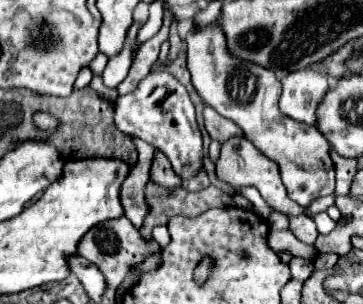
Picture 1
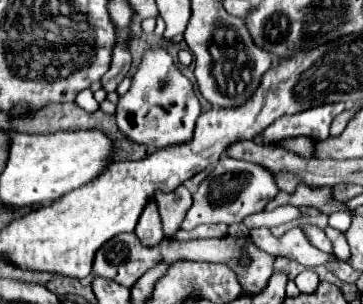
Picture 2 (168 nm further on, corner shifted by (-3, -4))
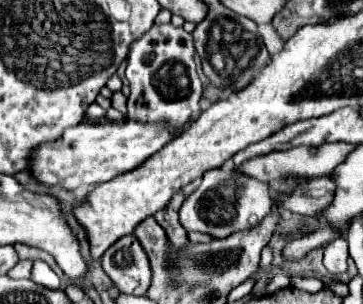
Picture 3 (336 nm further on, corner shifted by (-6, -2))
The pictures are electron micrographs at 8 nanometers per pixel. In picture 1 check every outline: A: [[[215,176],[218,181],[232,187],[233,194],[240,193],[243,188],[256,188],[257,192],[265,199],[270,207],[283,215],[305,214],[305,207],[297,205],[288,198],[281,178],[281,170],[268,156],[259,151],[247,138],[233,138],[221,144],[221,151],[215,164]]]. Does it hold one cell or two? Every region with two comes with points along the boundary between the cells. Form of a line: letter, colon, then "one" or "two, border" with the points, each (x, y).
A: one

